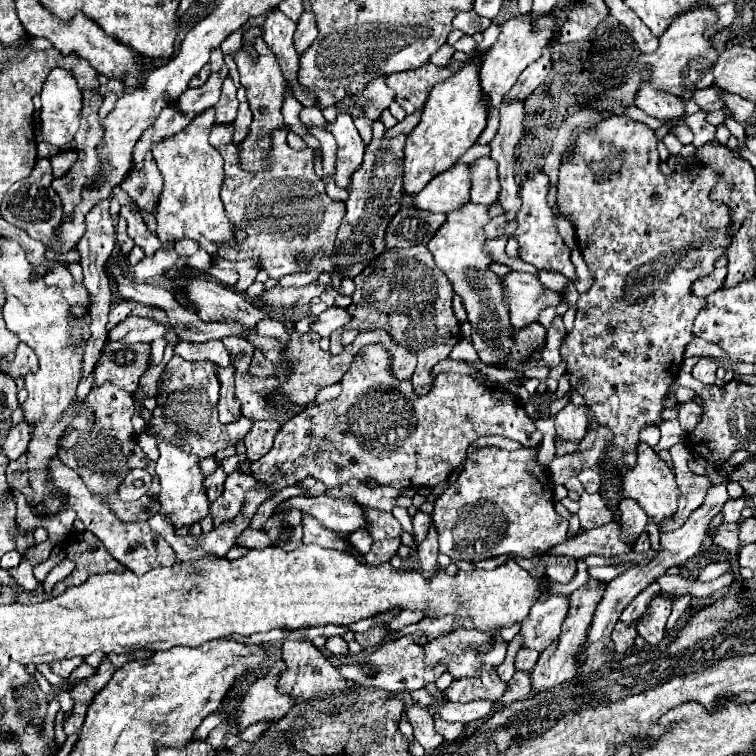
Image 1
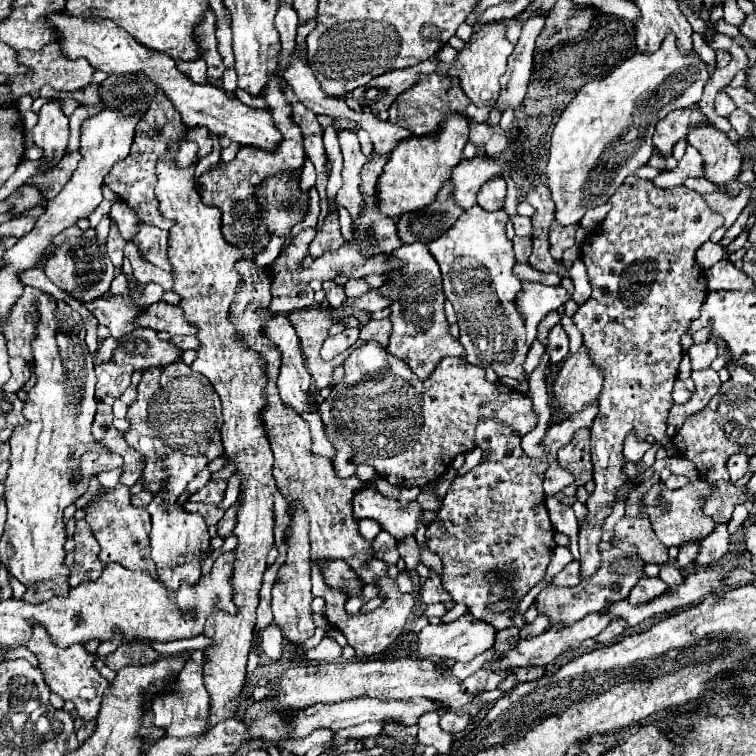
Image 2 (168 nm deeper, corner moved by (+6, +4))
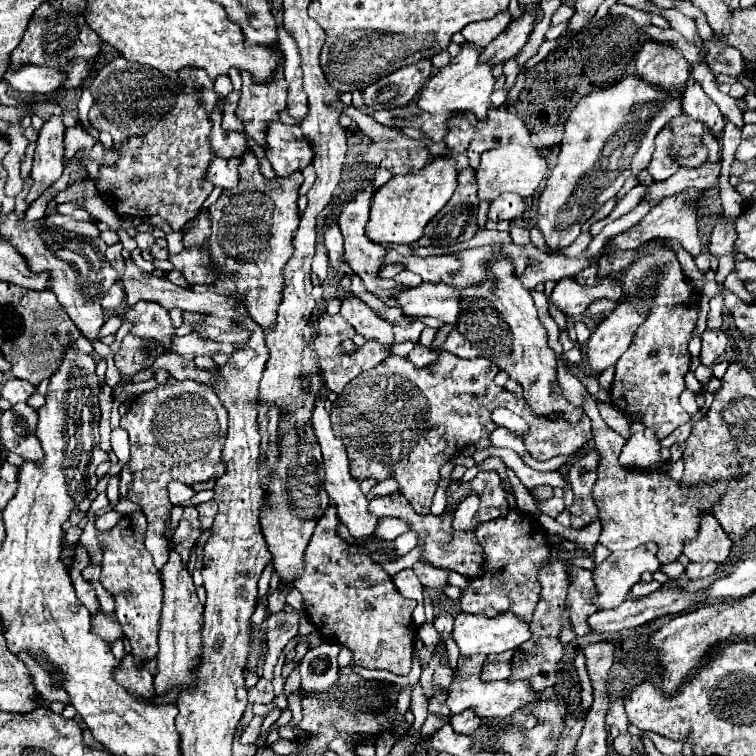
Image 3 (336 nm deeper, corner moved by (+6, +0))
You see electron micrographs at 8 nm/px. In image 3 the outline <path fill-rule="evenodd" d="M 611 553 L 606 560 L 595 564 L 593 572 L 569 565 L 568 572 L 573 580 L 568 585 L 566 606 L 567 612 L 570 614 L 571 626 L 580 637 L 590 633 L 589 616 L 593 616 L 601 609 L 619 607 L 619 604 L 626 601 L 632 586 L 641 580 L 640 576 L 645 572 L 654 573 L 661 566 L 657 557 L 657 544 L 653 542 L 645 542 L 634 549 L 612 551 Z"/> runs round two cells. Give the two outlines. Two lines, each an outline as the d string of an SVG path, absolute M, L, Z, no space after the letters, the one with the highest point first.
M645 542L637 548L625 551L612 551L612 554L600 564L595 564L593 571L593 583L596 583L597 596L593 597L593 604L600 609L612 609L619 607L626 601L627 594L632 586L641 580L645 572L654 573L660 569L657 557L657 544Z
M569 565L569 575L573 579L568 585L566 606L571 626L578 636L590 633L589 616L601 610L593 604L597 596L596 583L593 583L593 572Z

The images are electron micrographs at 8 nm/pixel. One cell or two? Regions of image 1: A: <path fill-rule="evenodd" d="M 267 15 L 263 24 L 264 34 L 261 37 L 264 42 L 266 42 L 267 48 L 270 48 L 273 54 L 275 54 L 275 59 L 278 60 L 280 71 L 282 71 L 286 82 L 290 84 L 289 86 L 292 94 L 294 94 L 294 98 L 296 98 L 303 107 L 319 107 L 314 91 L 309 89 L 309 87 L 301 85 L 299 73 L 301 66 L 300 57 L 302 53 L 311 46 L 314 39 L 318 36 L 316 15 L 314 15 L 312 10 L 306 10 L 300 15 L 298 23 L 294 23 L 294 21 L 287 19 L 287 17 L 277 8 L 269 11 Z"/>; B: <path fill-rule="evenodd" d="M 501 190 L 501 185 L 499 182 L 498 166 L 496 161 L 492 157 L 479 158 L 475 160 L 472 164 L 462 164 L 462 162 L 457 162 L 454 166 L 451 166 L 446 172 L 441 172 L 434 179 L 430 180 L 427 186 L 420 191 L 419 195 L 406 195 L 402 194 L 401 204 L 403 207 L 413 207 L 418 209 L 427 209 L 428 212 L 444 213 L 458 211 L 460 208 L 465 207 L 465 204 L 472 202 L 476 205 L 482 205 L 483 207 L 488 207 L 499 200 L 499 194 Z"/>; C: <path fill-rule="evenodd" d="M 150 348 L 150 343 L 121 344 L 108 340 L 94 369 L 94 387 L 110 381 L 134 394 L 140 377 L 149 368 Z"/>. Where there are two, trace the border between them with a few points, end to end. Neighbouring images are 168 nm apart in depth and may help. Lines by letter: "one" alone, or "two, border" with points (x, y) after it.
A: two, border (297, 23), (293, 41), (296, 50), (301, 54)
B: two, border (471, 164), (471, 183), (471, 201)
C: one

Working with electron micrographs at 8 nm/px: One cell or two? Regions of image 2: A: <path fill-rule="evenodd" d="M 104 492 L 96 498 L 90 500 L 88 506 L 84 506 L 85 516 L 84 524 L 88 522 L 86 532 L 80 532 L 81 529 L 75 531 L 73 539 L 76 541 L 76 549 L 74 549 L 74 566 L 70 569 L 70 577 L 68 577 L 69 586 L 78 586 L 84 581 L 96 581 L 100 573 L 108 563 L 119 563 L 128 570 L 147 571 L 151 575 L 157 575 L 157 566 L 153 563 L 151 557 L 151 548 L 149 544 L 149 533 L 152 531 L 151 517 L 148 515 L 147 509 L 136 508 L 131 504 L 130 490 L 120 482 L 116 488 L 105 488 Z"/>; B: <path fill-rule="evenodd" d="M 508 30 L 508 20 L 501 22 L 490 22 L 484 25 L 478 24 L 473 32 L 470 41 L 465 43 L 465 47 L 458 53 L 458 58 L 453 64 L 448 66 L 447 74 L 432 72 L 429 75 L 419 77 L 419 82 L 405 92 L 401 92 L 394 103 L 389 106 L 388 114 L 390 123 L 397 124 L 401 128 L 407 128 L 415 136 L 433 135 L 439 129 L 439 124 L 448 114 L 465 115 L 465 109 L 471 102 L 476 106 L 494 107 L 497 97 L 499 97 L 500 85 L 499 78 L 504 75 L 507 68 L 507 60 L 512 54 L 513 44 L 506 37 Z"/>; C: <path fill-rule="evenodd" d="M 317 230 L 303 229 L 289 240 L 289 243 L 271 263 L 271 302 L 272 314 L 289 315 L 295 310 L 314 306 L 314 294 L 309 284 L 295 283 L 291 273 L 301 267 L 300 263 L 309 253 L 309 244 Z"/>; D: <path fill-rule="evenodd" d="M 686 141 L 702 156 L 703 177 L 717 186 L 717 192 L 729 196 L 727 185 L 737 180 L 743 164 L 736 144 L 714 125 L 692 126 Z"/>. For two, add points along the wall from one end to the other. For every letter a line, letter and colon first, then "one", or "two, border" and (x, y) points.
A: two, border (87, 528), (92, 532), (98, 545), (98, 557), (104, 565)
B: two, border (446, 75), (457, 80), (461, 90), (471, 101)
C: one
D: one

